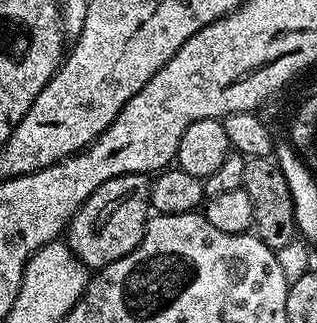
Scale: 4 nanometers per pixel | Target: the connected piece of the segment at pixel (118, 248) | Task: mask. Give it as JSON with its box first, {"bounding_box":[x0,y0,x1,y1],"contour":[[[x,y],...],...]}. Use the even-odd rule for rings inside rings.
{"bounding_box":[66,174,150,272],"contour":[[[123,174],[114,176],[101,184],[80,207],[79,214],[72,217],[66,227],[66,241],[72,254],[80,260],[89,271],[95,272],[104,266],[122,260],[142,240],[144,230],[150,217],[149,175]]]}

